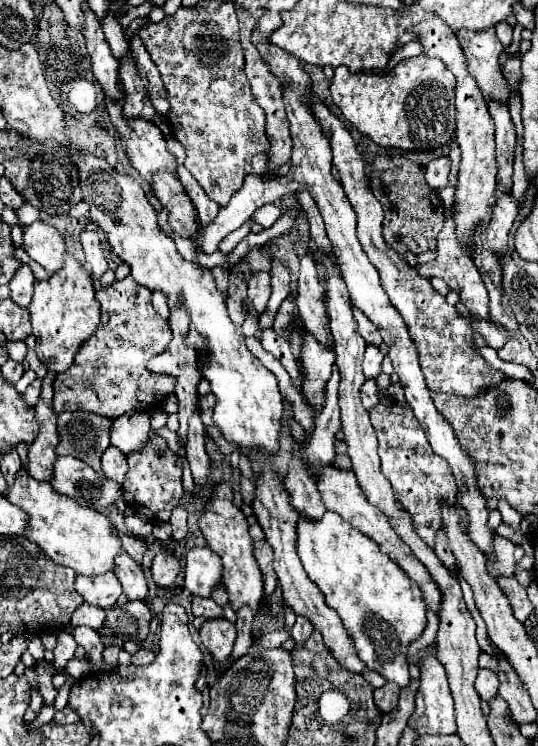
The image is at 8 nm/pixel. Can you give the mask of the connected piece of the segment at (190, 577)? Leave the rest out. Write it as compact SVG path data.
M192 547L184 553L186 589L198 597L210 597L214 585L220 583L222 563L209 547Z

